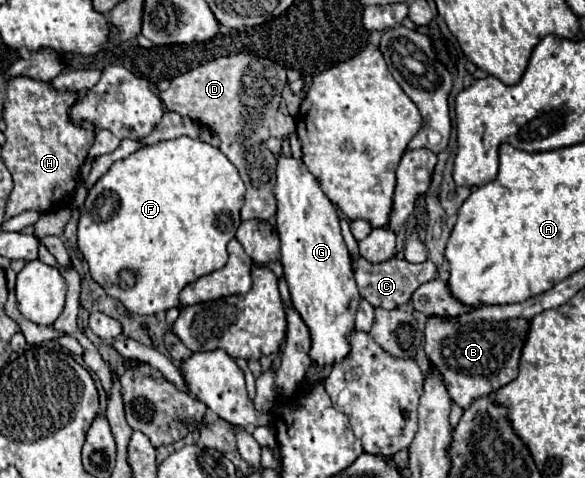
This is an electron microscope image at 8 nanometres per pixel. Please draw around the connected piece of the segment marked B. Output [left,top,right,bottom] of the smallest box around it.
[424,315,528,409]

